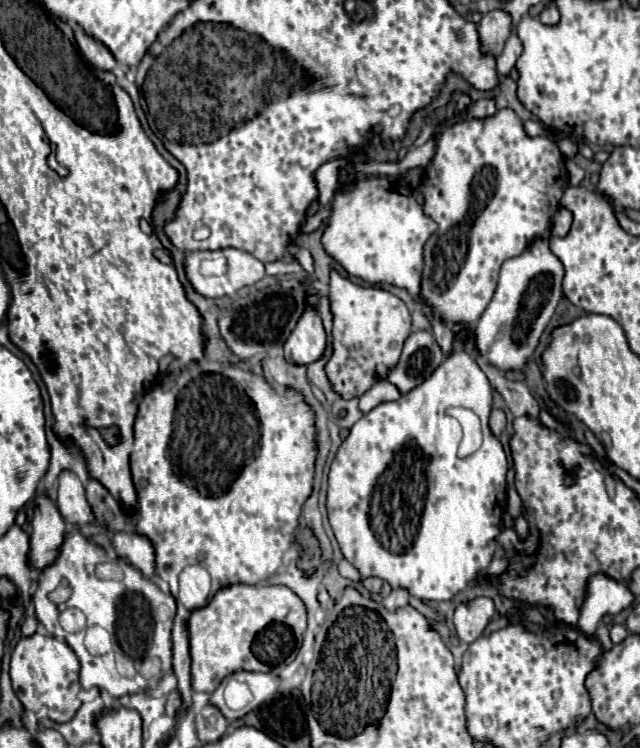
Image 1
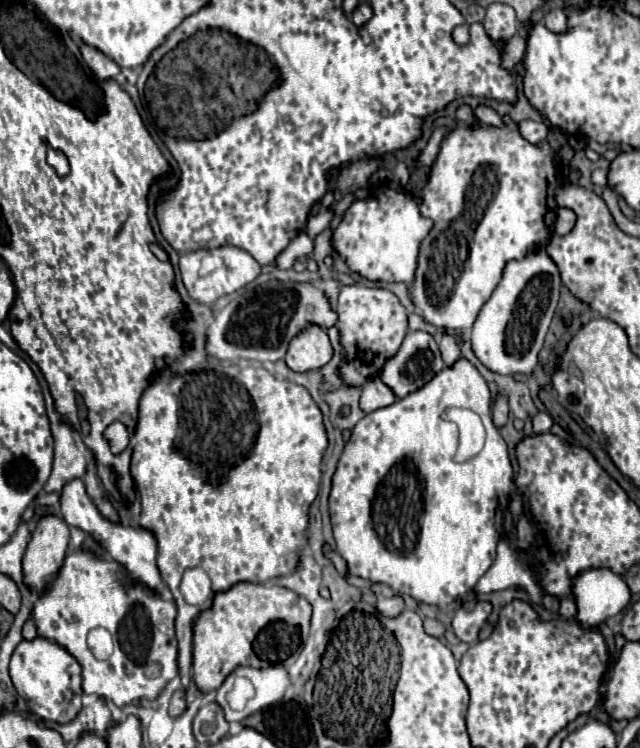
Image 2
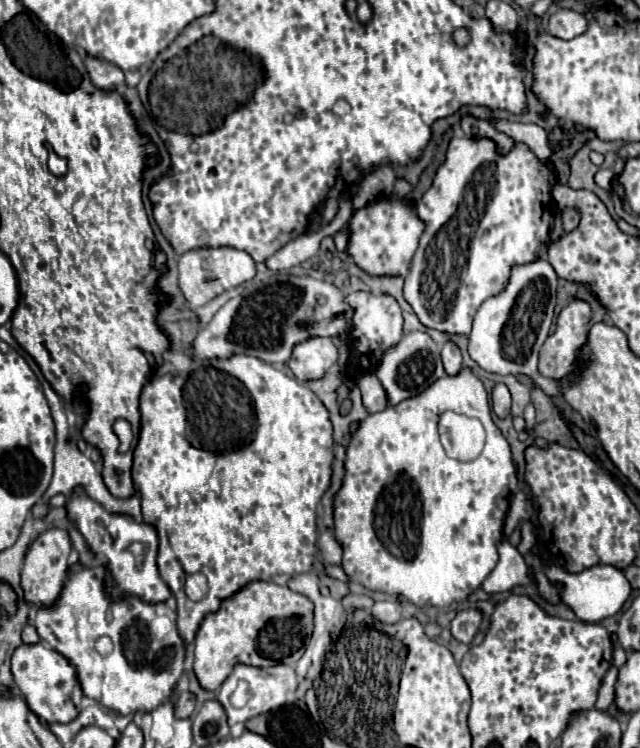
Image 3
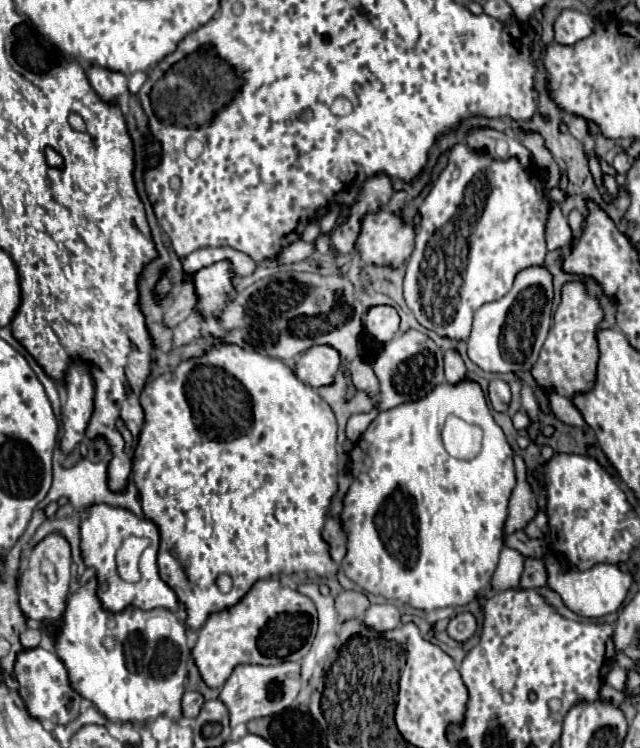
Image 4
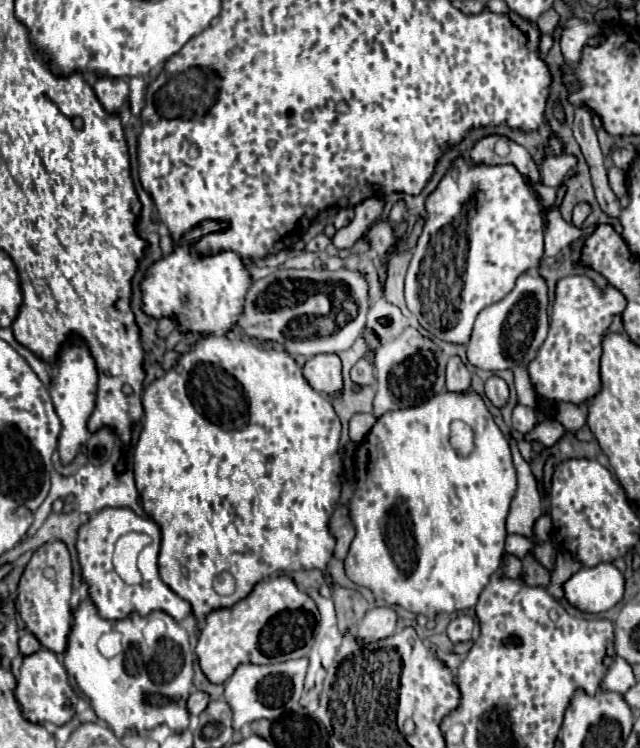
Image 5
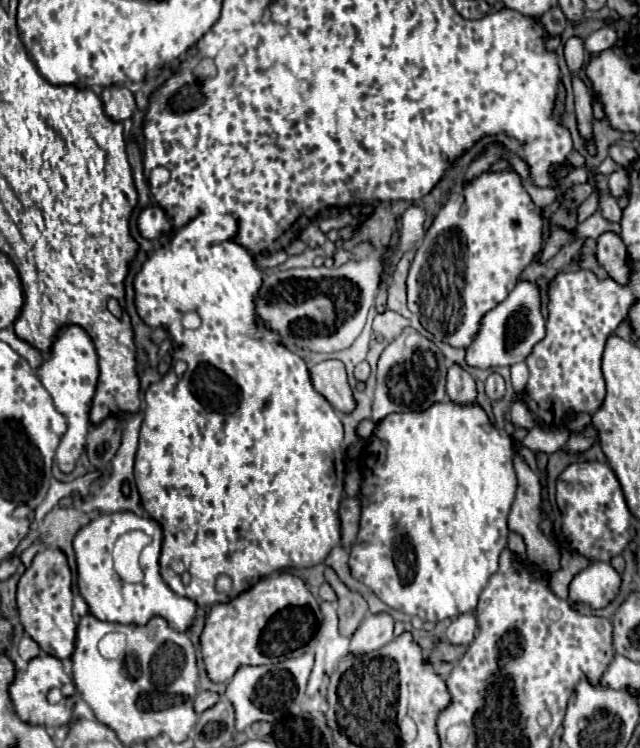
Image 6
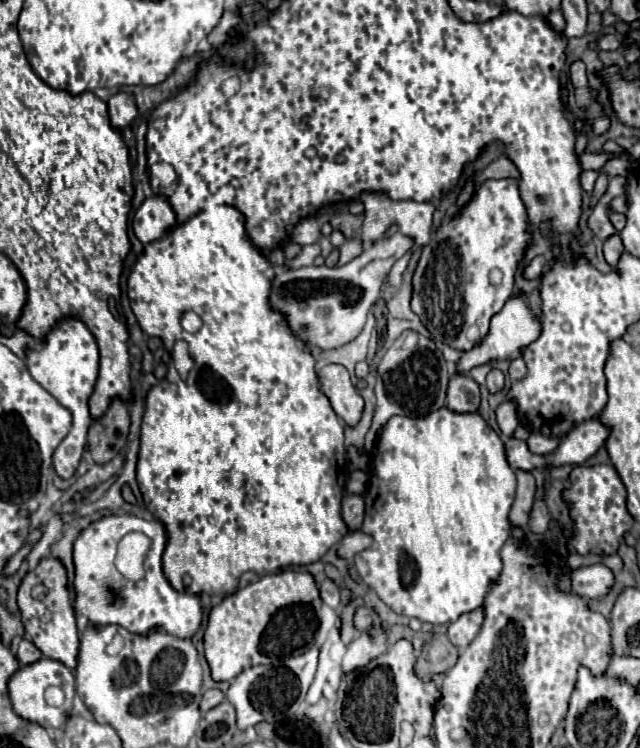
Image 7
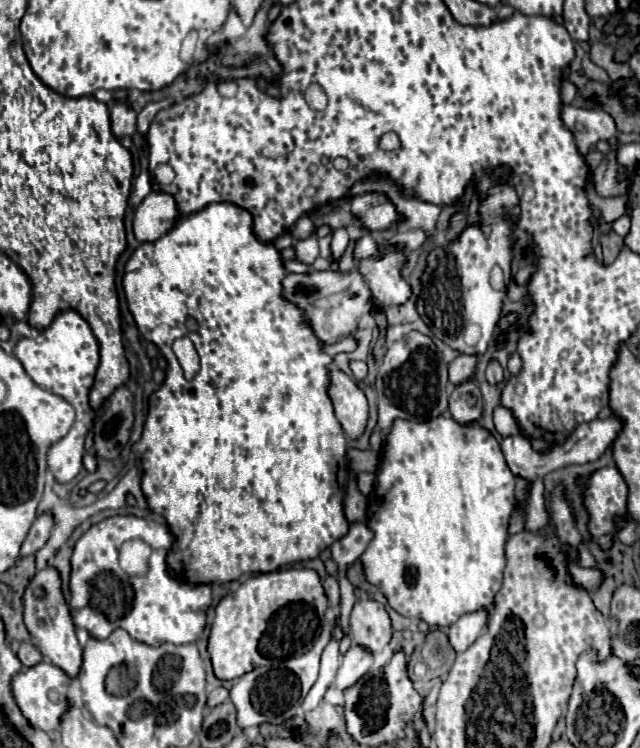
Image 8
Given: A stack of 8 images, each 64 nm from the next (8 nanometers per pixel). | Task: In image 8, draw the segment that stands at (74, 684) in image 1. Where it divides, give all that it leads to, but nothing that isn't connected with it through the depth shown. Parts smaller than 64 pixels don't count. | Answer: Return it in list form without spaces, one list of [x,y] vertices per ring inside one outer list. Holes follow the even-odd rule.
[[[40,662],[32,668],[26,668],[26,670],[20,670],[14,678],[12,678],[12,694],[14,694],[14,700],[18,704],[18,708],[22,710],[24,718],[38,730],[44,730],[44,732],[50,732],[50,730],[56,730],[58,724],[60,724],[60,716],[64,714],[64,708],[68,708],[68,698],[66,698],[66,692],[68,692],[68,676],[64,676],[64,672],[60,672],[60,668],[56,668],[54,664],[50,662]],[[50,690],[56,690],[58,692],[58,702],[52,702],[48,698],[48,692]]]

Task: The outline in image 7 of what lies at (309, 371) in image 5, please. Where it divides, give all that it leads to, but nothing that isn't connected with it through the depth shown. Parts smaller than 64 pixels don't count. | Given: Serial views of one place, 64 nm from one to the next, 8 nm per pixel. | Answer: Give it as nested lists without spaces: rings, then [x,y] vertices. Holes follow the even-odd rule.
[[[338,364],[324,366],[320,370],[320,386],[322,392],[328,396],[334,412],[348,428],[354,428],[364,412],[364,398],[352,386],[348,370]]]

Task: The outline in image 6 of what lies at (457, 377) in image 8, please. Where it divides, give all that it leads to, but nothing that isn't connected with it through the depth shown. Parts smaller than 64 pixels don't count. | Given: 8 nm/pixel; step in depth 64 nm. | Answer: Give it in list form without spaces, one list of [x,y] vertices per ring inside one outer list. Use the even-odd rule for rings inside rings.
[[[518,282],[516,288],[508,294],[508,300],[498,304],[488,316],[484,316],[484,324],[466,350],[466,364],[476,368],[496,368],[496,366],[512,366],[522,362],[532,352],[532,346],[544,338],[544,318],[540,314],[540,294],[538,288],[530,282]]]

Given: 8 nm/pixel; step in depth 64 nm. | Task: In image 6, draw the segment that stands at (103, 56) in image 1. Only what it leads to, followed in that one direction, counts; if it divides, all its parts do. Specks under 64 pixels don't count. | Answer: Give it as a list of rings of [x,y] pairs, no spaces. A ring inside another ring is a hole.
[[[124,86],[104,88],[104,92],[102,92],[102,102],[104,102],[104,112],[106,112],[114,122],[124,122],[124,120],[132,118],[132,114],[136,112],[134,94],[132,94],[128,88],[124,88]]]

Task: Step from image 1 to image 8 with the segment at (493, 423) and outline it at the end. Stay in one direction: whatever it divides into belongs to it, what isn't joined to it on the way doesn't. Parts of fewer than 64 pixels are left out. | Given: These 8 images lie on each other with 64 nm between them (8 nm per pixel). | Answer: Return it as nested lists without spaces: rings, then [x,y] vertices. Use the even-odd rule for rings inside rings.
[[[490,360],[488,368],[486,368],[486,380],[490,384],[498,384],[498,382],[502,382],[502,378],[504,378],[504,370],[498,364],[498,360]]]

